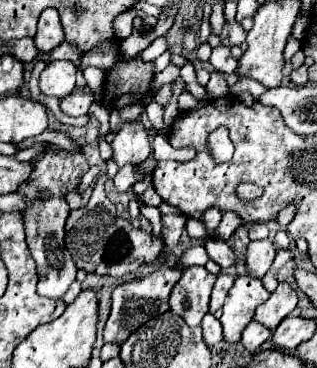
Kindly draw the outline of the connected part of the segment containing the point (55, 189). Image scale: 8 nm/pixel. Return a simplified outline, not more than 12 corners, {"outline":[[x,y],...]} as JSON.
{"outline":[[81,151],[45,153],[31,179],[25,233],[37,293],[61,299],[77,265],[65,249],[67,191],[89,169]]}

